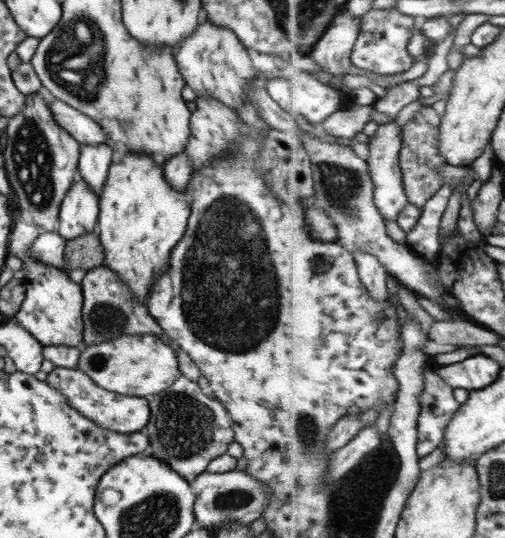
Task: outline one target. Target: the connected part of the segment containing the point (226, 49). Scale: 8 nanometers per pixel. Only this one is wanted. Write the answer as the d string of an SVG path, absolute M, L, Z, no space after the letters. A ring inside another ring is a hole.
M208 21L198 23L192 35L175 48L174 54L180 77L184 84L193 90L196 98L206 96L216 98L234 113L238 113L242 101L247 97L243 91L244 85L256 77L258 72L253 68L246 49L240 45L240 41L236 39L232 31L216 27Z

